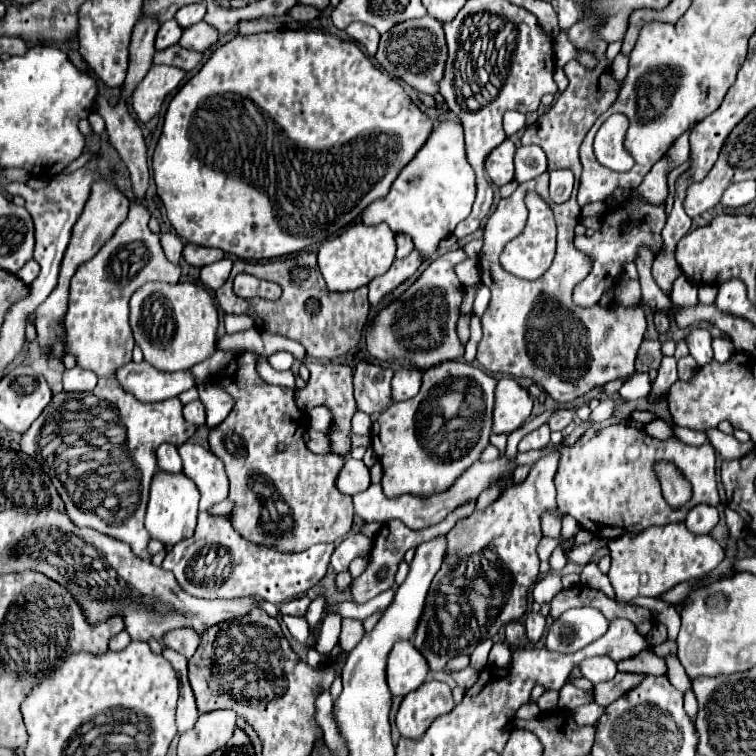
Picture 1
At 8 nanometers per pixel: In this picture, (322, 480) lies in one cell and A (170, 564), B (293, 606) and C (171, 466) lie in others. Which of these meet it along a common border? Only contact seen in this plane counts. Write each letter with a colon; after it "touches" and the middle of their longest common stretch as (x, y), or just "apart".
A: touches (273, 545)
B: apart
C: apart

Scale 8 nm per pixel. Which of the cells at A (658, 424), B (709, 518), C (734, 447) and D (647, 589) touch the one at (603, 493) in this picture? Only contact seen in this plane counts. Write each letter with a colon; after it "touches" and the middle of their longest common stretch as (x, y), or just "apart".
A: touches (654, 437)
B: touches (699, 504)
C: touches (712, 446)
D: touches (645, 528)

